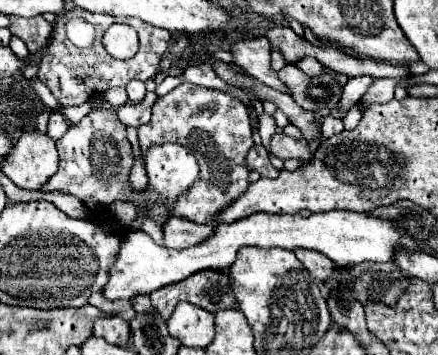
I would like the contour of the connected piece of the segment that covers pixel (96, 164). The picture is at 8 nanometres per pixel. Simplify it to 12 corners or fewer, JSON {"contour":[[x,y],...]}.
{"contour":[[100,107],[56,143],[58,173],[42,191],[102,205],[144,193],[116,109]]}

